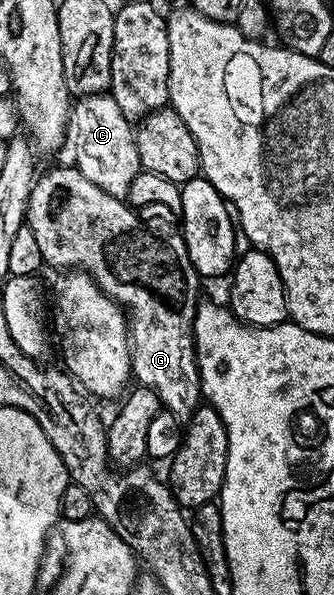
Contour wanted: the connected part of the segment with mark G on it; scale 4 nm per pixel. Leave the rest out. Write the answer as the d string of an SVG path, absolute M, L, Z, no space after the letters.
M77 167L50 169L35 180L26 204L26 225L36 235L40 255L47 266L59 265L59 270L77 267L89 275L128 314L130 331L130 367L138 385L156 391L165 412L188 419L203 400L194 354L194 315L198 310L200 278L188 259L186 244L174 235L161 241L150 229L142 226L135 210L123 198L108 195L92 179L84 179Z

